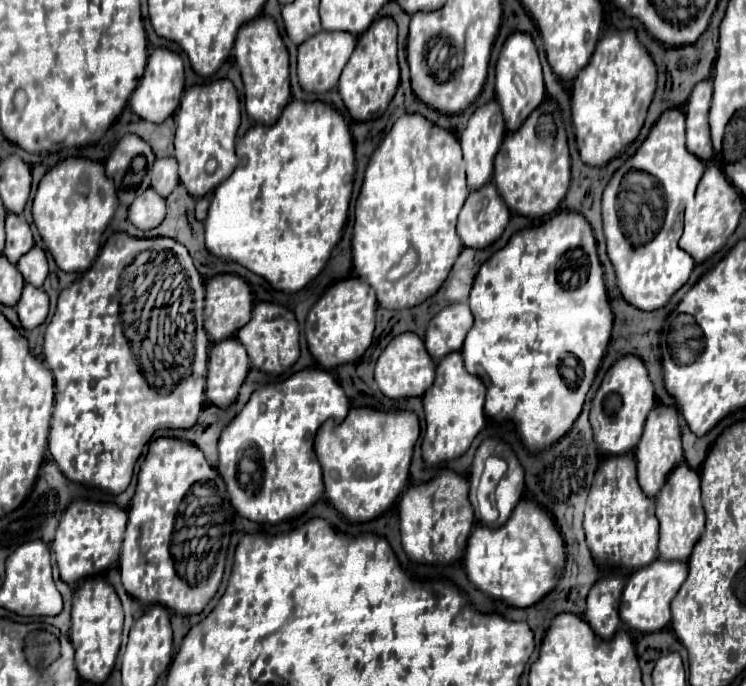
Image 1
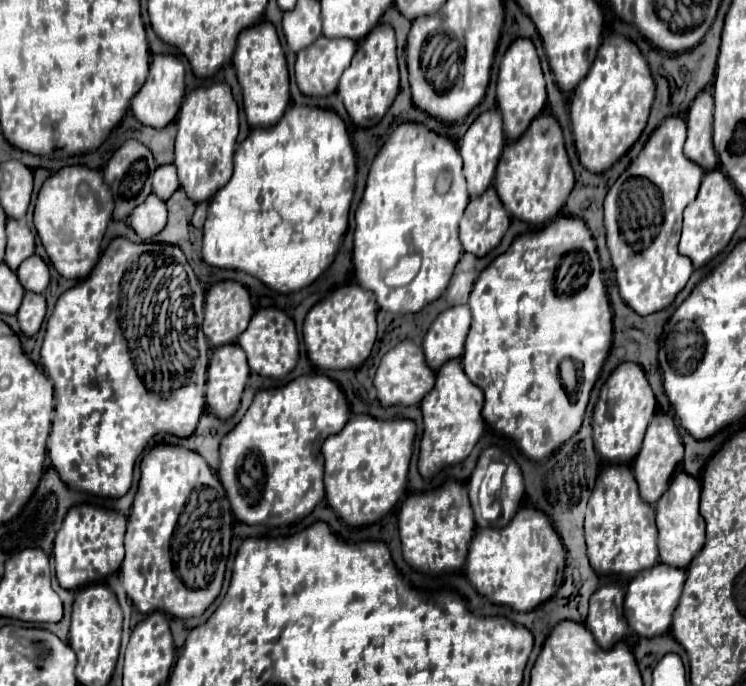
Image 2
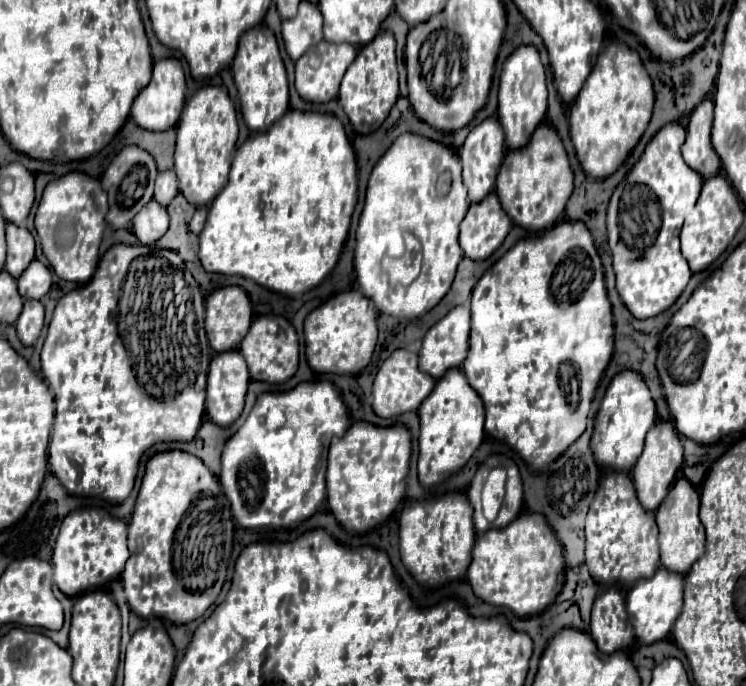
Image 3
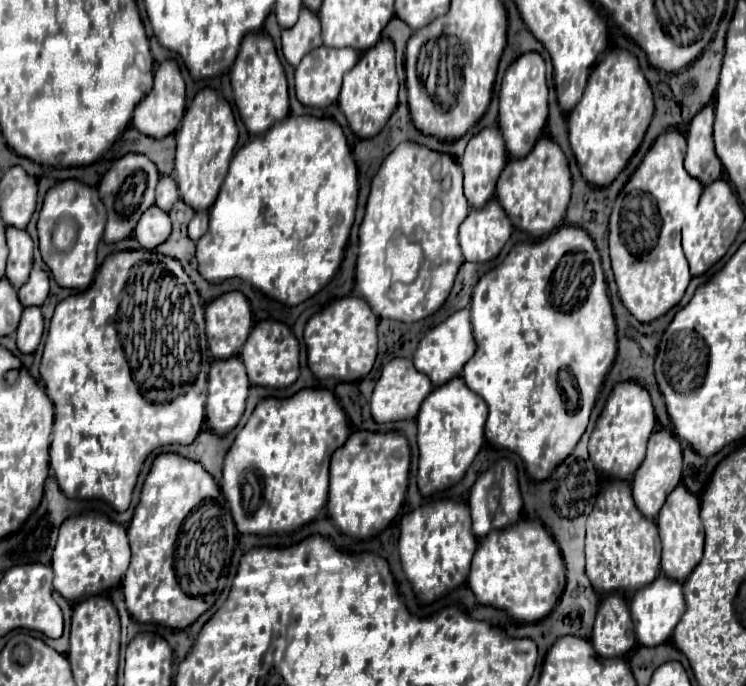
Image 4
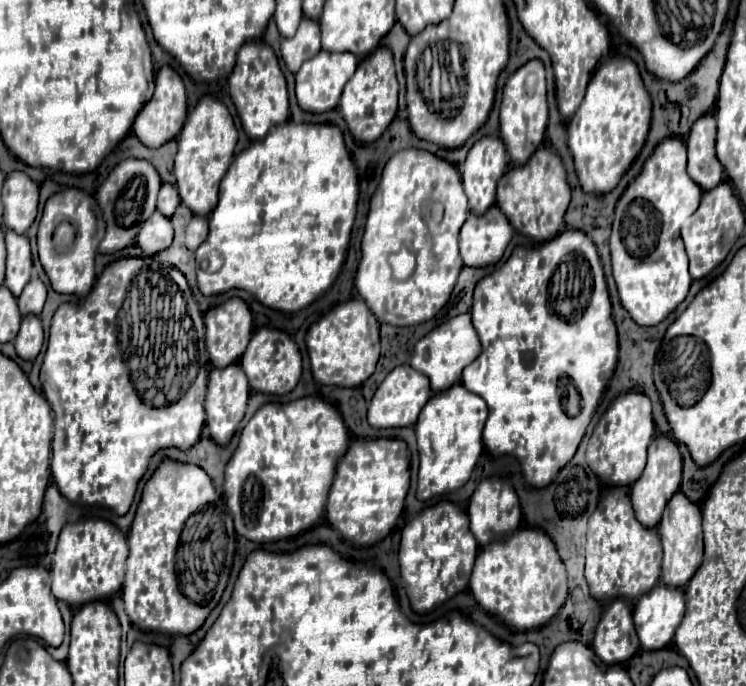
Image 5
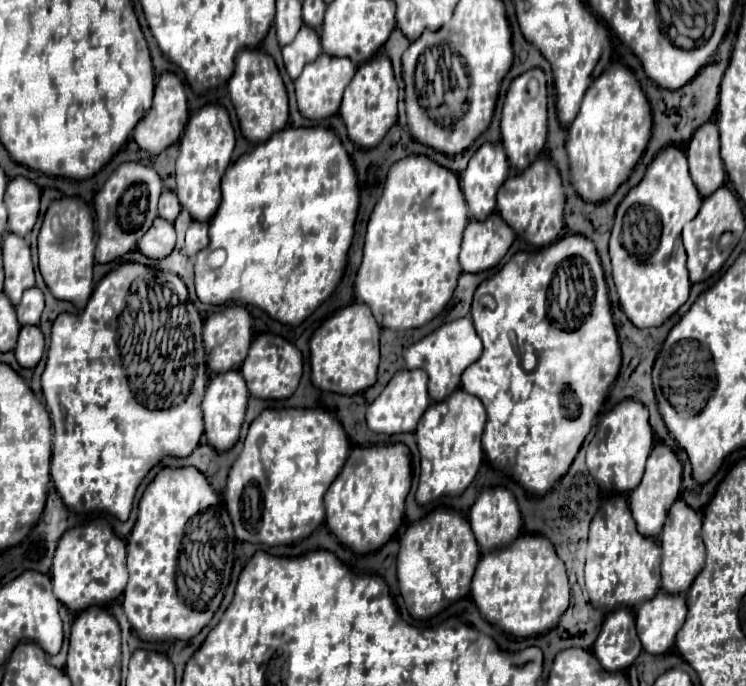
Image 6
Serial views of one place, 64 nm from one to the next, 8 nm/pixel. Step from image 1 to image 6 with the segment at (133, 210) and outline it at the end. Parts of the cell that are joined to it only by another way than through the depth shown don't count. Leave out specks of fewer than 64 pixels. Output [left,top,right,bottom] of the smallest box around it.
[138,218,176,260]

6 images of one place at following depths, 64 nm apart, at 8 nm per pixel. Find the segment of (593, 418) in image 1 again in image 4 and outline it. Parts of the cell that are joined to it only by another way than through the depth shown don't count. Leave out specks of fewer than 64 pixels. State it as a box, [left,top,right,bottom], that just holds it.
[590,380,656,480]

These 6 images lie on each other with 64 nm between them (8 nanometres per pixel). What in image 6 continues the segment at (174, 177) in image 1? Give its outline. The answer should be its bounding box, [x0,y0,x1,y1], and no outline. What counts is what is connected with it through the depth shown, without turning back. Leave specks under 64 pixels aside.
[158,188,182,222]

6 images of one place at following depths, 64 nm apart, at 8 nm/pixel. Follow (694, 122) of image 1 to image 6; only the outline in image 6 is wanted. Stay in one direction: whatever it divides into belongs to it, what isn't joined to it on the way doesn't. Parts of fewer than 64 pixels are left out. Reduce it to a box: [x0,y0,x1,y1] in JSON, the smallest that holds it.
[686,120,724,196]

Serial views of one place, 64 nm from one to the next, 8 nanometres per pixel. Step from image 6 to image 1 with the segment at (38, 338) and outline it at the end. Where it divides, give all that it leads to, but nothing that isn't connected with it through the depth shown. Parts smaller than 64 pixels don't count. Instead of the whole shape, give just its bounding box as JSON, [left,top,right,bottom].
[16,284,48,328]

